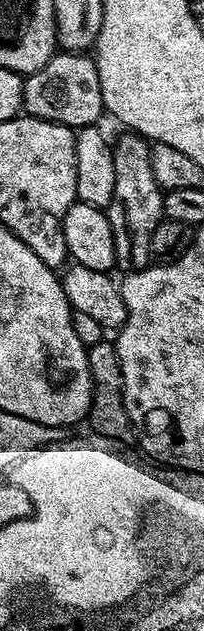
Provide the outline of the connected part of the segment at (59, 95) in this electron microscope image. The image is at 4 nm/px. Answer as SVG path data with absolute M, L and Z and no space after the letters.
M58 51L39 71L25 77L24 112L44 121L54 121L74 130L98 124L105 113L103 87L99 81L96 60L85 53Z

